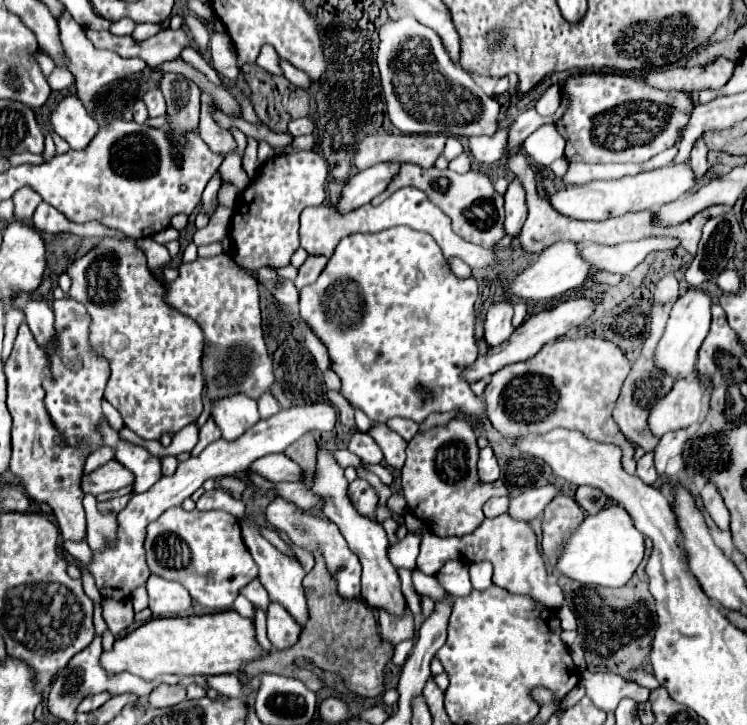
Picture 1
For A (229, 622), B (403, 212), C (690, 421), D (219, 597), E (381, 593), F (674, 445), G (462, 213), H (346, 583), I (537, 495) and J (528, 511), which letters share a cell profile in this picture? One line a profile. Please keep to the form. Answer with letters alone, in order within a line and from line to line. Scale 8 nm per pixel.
A
B
C
D
E
F
G
H
I J

